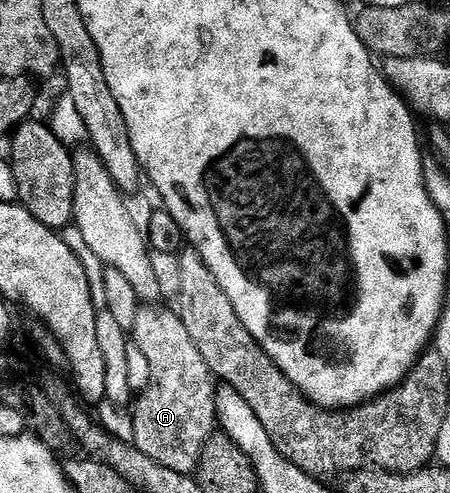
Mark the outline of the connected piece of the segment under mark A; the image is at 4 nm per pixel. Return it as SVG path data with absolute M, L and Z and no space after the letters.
M148 308L141 309L138 314L138 322L134 322L134 326L130 330L130 340L131 343L138 346L138 350L142 350L142 354L146 354L146 362L150 362L150 382L148 383L147 388L135 397L134 403L130 408L134 422L133 444L136 445L138 450L142 450L142 454L146 454L146 458L152 458L154 462L158 462L170 470L176 470L178 474L195 473L197 466L200 464L202 450L206 446L206 442L218 428L216 423L216 390L218 384L214 379L212 372L206 366L206 358L202 358L202 354L198 354L198 346L194 346L194 338L190 338L186 326L180 321L179 315L177 315L175 311L158 312L156 310L148 310Z

